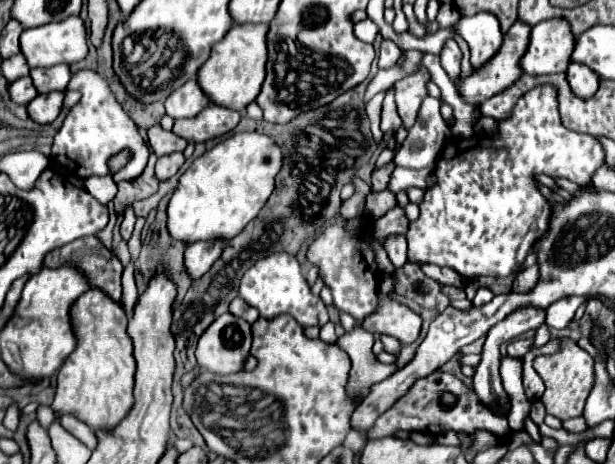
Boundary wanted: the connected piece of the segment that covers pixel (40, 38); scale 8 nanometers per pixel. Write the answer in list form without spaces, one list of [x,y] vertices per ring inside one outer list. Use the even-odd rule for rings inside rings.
[[[80,16],[64,18],[62,22],[50,22],[46,26],[28,28],[20,36],[20,48],[22,54],[28,60],[30,68],[36,66],[54,66],[54,64],[74,64],[86,58],[88,44],[86,44],[86,26]]]

